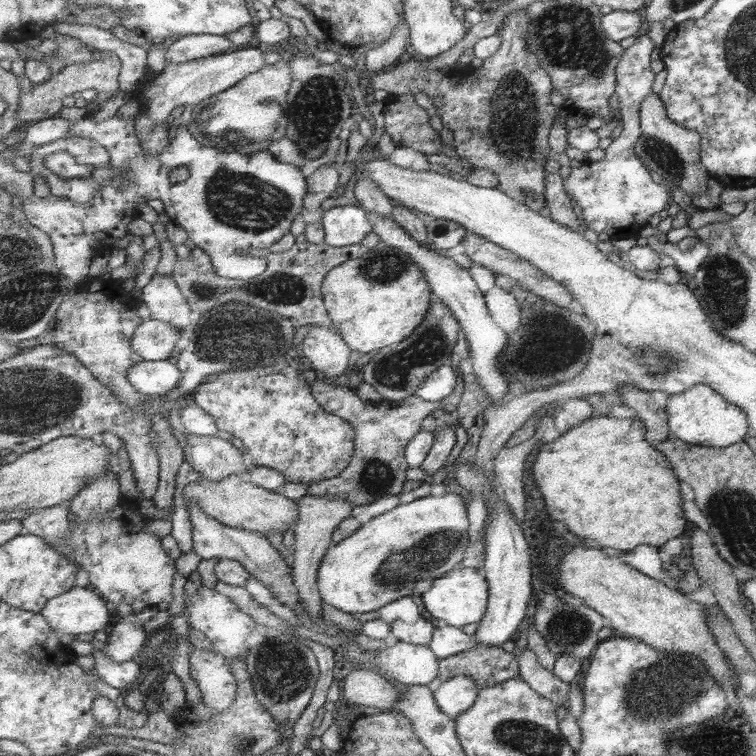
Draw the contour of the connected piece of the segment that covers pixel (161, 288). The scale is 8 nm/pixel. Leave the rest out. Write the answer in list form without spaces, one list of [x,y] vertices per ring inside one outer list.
[[[154,274],[151,282],[142,289],[143,302],[151,308],[153,319],[175,324],[181,333],[191,326],[191,305],[174,279],[165,274]]]

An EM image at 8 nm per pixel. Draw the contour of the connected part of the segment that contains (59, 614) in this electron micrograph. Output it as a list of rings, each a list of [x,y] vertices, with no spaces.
[[[75,586],[69,592],[52,598],[42,613],[50,626],[66,638],[76,634],[103,631],[109,626],[109,620],[111,620],[111,610],[107,608],[107,600],[90,586]]]

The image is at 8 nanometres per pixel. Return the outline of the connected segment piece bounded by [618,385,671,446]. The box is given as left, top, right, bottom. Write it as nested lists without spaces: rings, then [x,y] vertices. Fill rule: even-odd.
[[[623,385],[618,392],[622,402],[636,413],[638,419],[645,422],[646,438],[653,446],[671,437],[667,408],[659,408],[649,391],[635,385]]]

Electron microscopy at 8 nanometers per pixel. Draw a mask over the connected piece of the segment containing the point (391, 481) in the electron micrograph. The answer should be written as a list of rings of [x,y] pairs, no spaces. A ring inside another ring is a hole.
[[[318,377],[312,383],[315,399],[325,411],[346,419],[356,428],[355,452],[351,457],[351,464],[347,465],[343,474],[337,478],[323,480],[308,486],[308,495],[317,497],[347,498],[347,502],[355,506],[373,504],[385,496],[397,496],[403,493],[403,486],[407,482],[407,462],[405,450],[407,444],[421,432],[423,420],[435,410],[441,409],[441,404],[422,400],[412,395],[403,401],[391,402],[384,400],[375,406],[368,406],[344,382],[334,383],[329,379]]]

